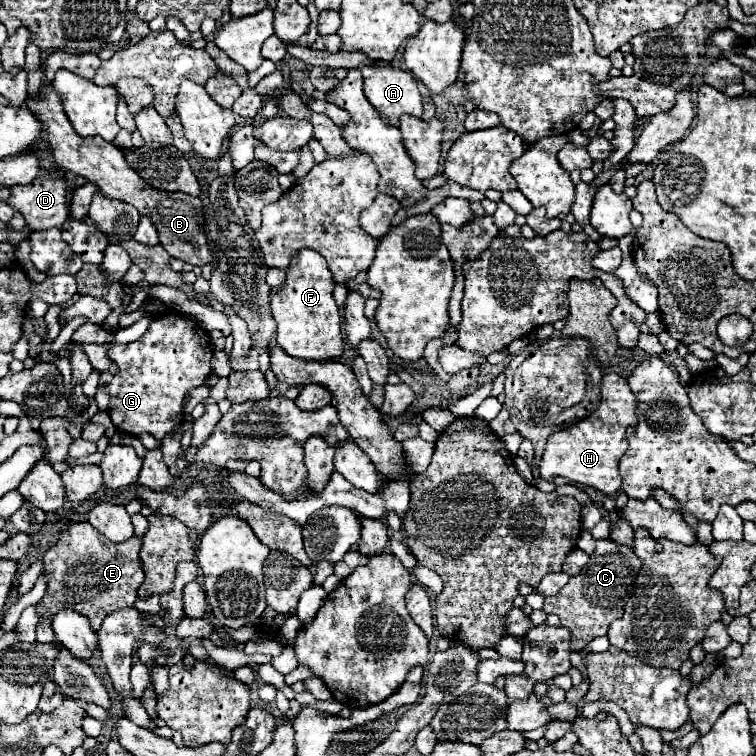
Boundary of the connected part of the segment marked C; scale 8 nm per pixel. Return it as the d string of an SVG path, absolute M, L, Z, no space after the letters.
M610 538L596 540L596 550L590 554L590 560L582 568L582 572L578 576L572 576L556 596L544 600L544 612L556 614L562 626L572 632L572 650L582 650L594 638L604 636L612 620L624 614L624 604L634 588L642 564L644 560L640 560L630 546L618 544Z

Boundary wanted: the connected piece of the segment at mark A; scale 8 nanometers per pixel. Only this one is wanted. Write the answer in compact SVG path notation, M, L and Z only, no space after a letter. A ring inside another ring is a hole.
M382 64L362 66L360 70L366 98L390 120L390 124L398 126L402 114L422 116L422 96L416 80L408 72Z

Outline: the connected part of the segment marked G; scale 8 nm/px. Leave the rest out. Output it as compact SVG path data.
M178 312L164 314L154 318L146 334L130 344L116 344L110 348L108 356L118 364L120 374L112 376L110 372L100 374L100 386L110 392L108 414L114 426L126 434L152 434L156 440L162 440L168 432L176 430L182 420L182 402L186 394L206 384L206 378L212 372L212 346L208 334L202 326Z

